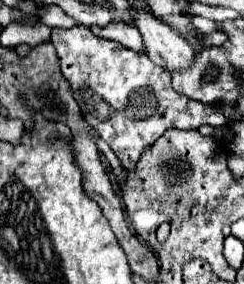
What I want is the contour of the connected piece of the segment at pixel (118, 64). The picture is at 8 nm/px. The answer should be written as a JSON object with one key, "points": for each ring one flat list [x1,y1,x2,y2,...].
{"points":[[73,25,69,29,55,27,51,31,51,43,55,45,61,73,69,81,87,125,113,149,125,169,135,169,141,151,167,129,199,129,205,123,227,123,219,107,177,93,171,87,171,75,151,63,145,53,135,53,111,39,97,37,85,25]]}

